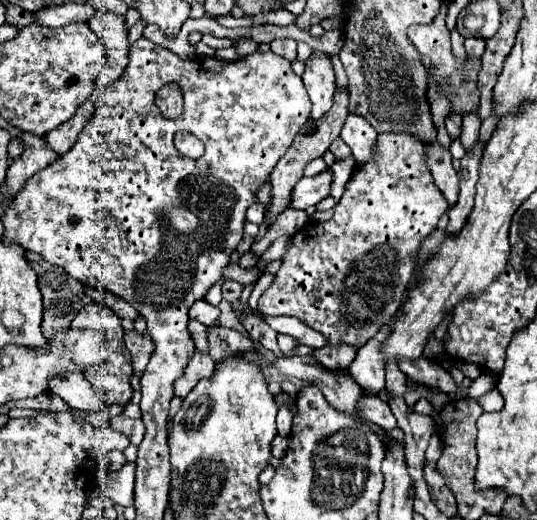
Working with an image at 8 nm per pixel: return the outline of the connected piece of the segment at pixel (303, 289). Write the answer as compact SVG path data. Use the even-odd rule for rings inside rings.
M404 132L378 134L374 158L356 166L342 200L336 204L334 218L322 224L308 222L292 236L288 252L284 254L284 264L278 270L274 284L260 296L258 310L270 316L294 316L322 332L330 344L366 344L366 340L398 312L400 300L414 274L420 240L436 230L438 218L446 210L448 202L444 194L440 194L426 166L424 144L416 136ZM352 310L370 310L370 314L366 314L368 318L364 322L362 318L352 318Z

